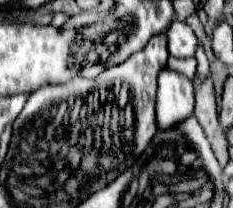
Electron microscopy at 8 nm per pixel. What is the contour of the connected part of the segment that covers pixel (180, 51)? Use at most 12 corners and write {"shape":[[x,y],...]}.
{"shape":[[174,19],[168,37],[172,57],[194,55],[198,39],[186,23]]}

